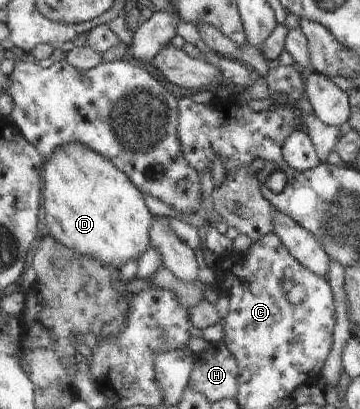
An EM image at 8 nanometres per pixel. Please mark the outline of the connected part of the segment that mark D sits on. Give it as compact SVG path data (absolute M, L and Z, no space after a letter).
M71 142L70 145L58 147L47 158L47 165L44 167L44 209L46 225L55 239L58 239L62 244L65 244L70 250L75 250L76 254L90 255L103 262L106 266L119 268L129 259L138 259L138 257L147 251L151 245L150 227L154 221L154 215L147 209L143 192L119 169L107 156L100 154L98 151L91 149L88 145Z

